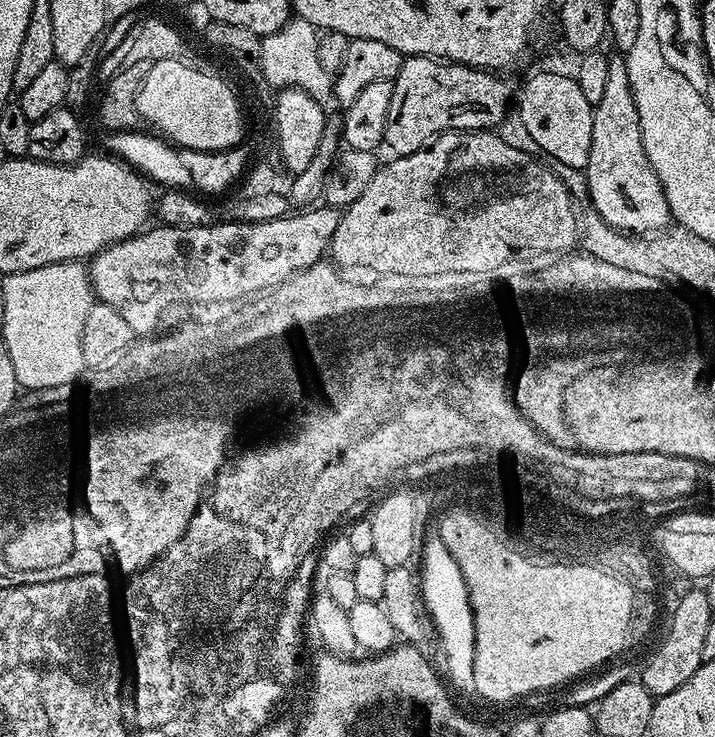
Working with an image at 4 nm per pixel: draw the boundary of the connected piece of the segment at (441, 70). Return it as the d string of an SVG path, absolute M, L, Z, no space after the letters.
M409 56L401 63L396 79L392 81L390 111L386 113L384 144L393 157L409 156L425 147L441 132L482 132L495 129L509 115L508 103L514 100L514 84L503 80L503 75L492 70L471 68L430 56Z

